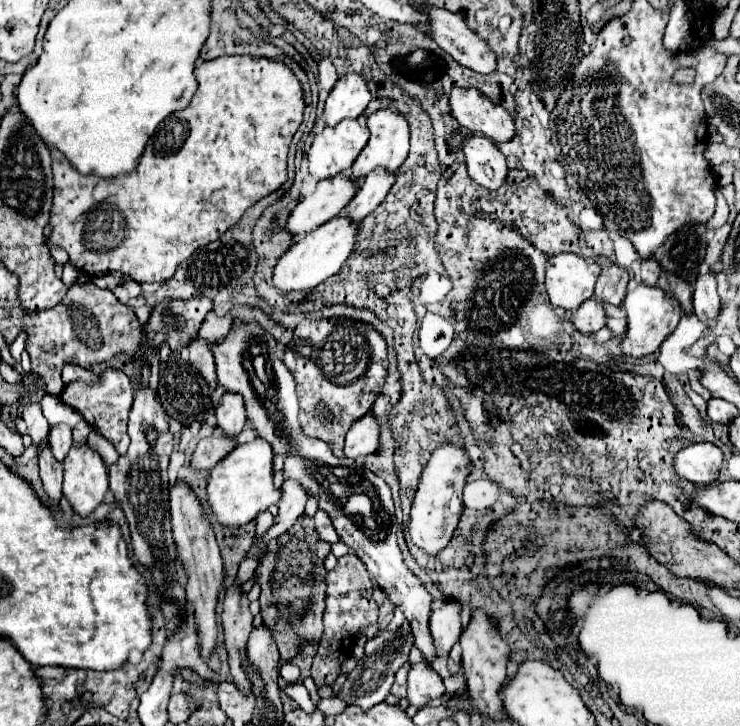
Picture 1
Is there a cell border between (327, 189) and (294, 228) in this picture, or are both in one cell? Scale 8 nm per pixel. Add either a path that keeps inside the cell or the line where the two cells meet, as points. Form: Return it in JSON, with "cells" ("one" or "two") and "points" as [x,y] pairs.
{"cells":"one","points":[[308,209]]}

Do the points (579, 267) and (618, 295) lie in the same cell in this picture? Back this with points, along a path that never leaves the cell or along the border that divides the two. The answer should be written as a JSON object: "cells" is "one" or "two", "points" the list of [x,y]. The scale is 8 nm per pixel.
{"cells":"two","points":[[591,299],[595,290],[595,285],[598,276],[601,272],[601,268],[598,266],[598,263],[595,260]]}

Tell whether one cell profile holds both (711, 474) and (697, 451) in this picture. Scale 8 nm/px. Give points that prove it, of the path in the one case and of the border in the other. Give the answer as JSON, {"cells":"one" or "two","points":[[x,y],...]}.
{"cells":"one","points":[[698,464]]}

